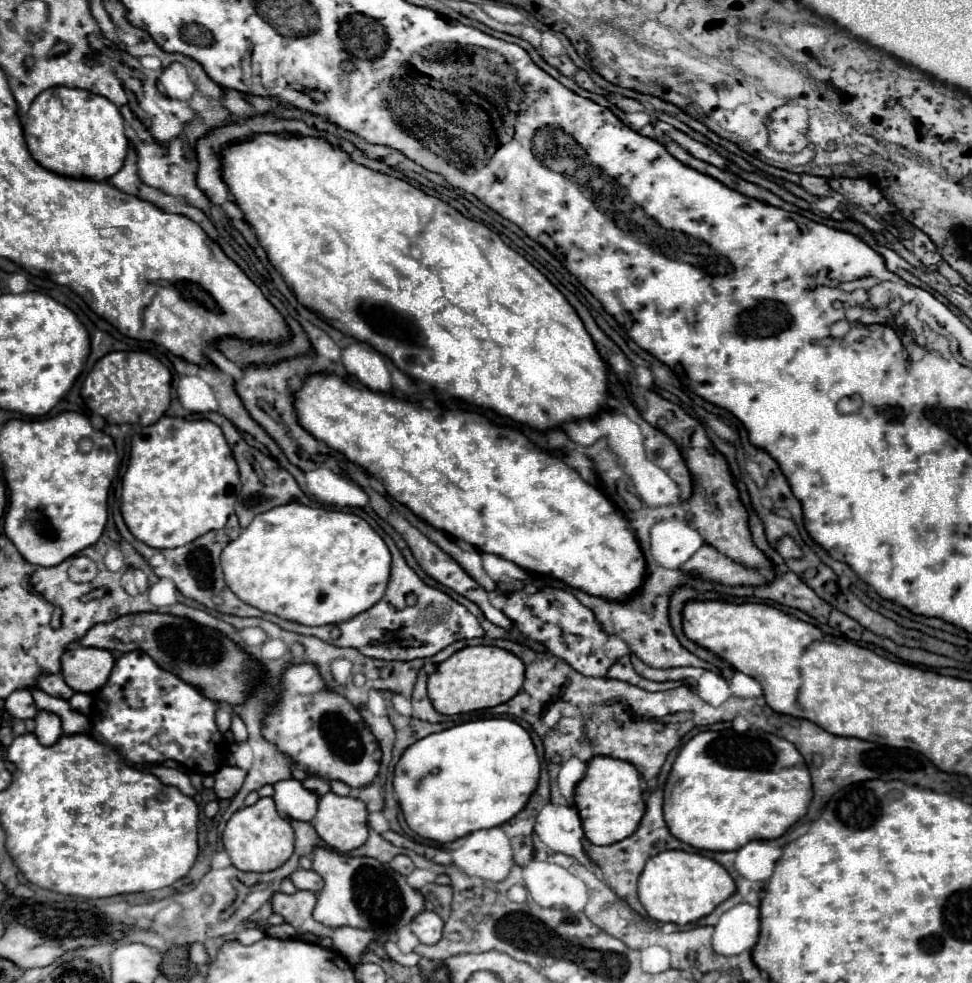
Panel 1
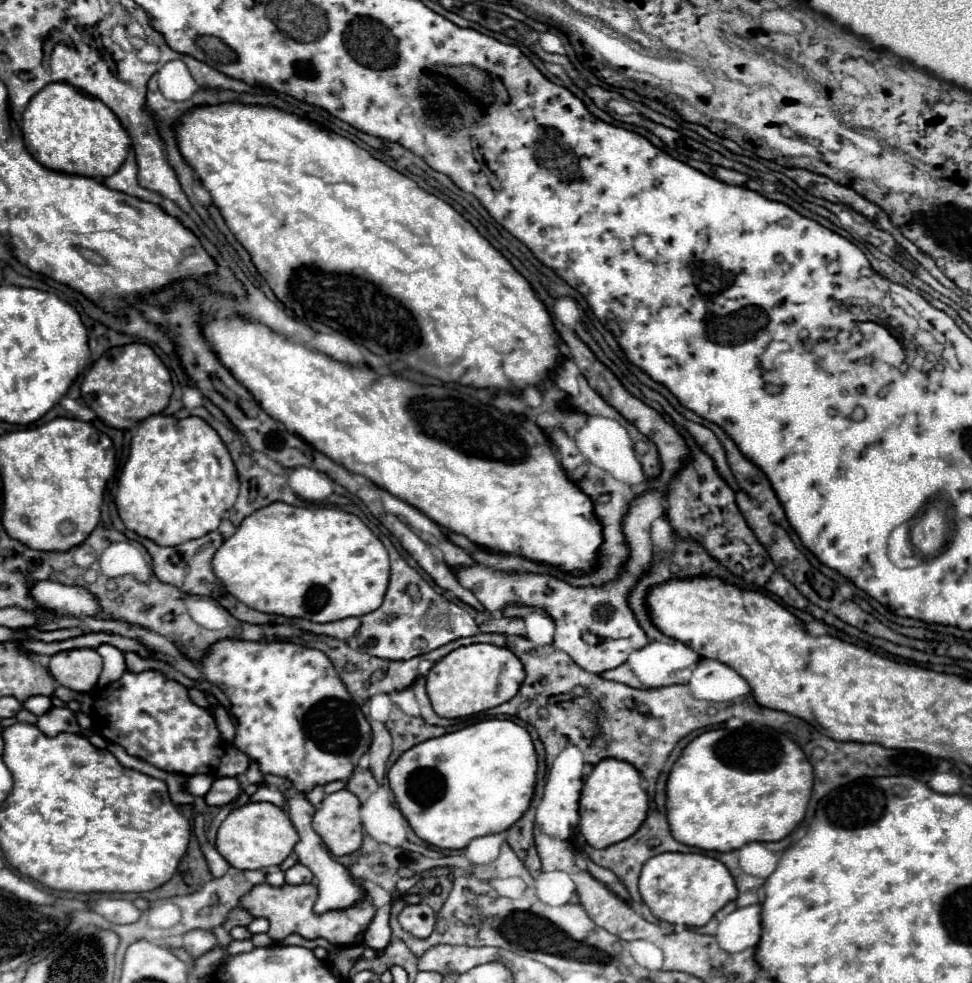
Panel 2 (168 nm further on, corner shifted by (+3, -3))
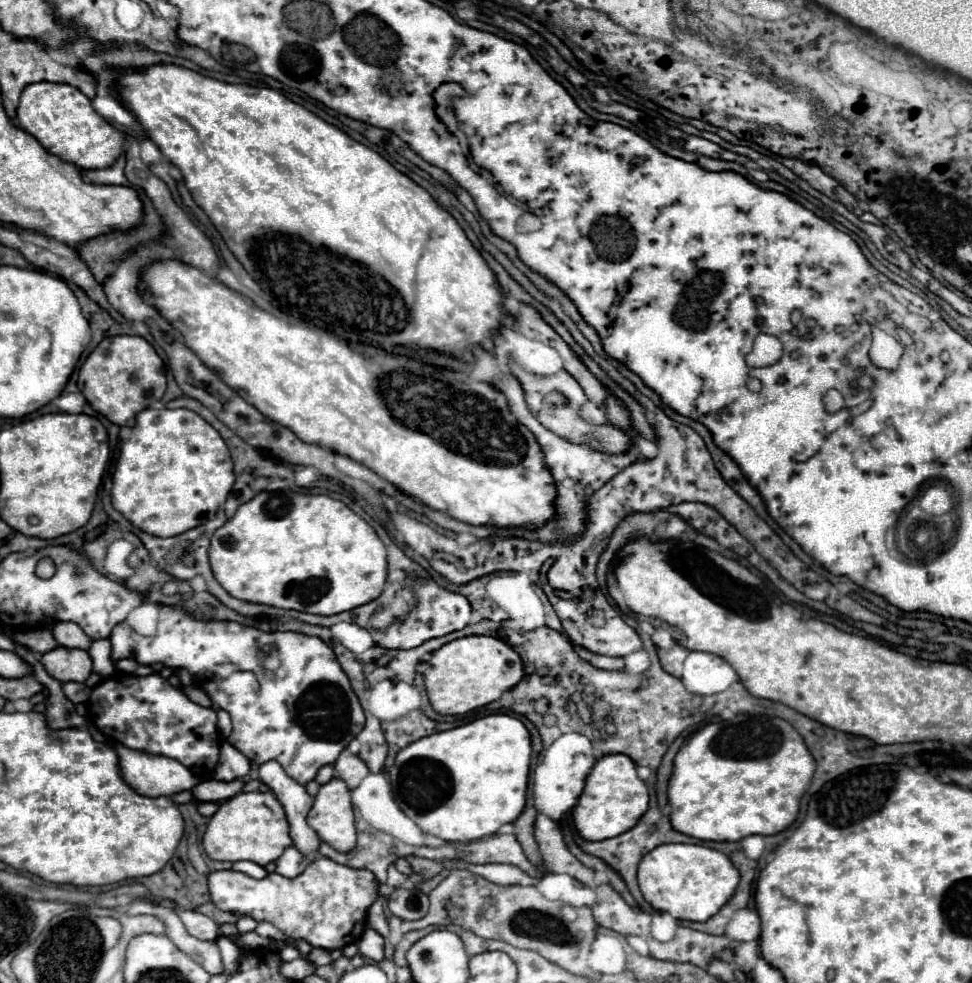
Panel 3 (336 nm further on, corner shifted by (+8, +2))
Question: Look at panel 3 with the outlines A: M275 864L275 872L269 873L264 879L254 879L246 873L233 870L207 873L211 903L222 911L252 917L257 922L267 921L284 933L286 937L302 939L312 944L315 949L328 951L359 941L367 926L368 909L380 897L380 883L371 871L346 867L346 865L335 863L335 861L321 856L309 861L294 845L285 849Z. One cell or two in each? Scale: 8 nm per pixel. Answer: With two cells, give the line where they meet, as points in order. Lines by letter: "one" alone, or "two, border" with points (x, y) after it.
A: two, border (311, 861), (303, 871), (293, 877), (286, 877), (274, 872)

